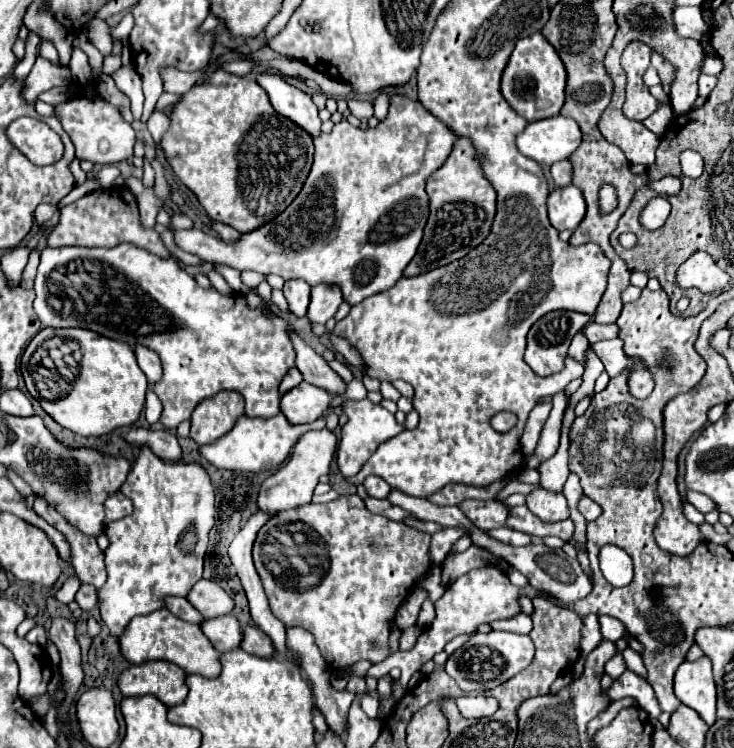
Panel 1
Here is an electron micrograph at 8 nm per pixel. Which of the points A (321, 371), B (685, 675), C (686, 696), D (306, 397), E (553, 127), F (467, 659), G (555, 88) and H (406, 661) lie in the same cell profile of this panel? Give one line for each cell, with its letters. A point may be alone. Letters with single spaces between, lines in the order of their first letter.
A
B C
D
E
F
G
H

